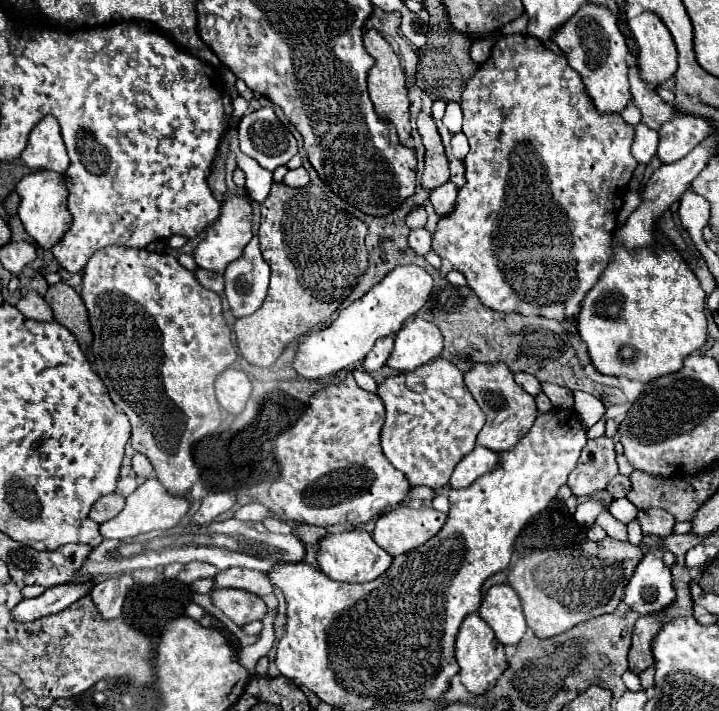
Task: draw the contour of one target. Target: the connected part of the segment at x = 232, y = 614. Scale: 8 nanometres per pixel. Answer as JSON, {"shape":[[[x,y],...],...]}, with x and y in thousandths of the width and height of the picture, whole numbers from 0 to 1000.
{"shape":[[[298,827],[295,847],[331,880],[339,880],[350,872],[364,872],[373,861],[362,838],[353,838],[350,833],[337,833],[331,827]]]}

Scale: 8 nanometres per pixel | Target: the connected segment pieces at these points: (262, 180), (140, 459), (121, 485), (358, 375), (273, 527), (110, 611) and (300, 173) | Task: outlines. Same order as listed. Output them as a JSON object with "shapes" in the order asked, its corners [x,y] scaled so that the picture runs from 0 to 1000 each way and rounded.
{"shapes":[[[[328,183],[320,186],[320,211],[328,219],[331,236],[342,245],[342,267],[345,267],[348,278],[356,284],[367,284],[376,270],[376,262],[378,262],[378,242],[367,239],[356,225],[337,217],[337,211],[331,205],[331,186]]],[[[186,639],[186,644],[184,644],[184,658],[186,658],[186,664],[189,664],[195,672],[209,672],[211,664],[214,664],[209,647],[206,647],[200,639]]],[[[167,672],[164,675],[164,681],[161,681],[161,695],[167,695],[167,698],[181,698],[186,689],[189,689],[189,675],[186,672]]],[[[492,520],[492,532],[495,532],[495,537],[506,546],[506,549],[515,549],[515,551],[523,551],[523,546],[526,546],[526,540],[523,540],[523,534],[509,523],[509,520]]],[[[373,729],[373,731],[367,731],[367,740],[370,740],[376,748],[381,748],[381,751],[403,751],[403,748],[406,748],[403,737],[395,734],[395,731],[378,731],[378,729]]],[[[150,813],[131,821],[125,838],[147,872],[164,869],[170,864],[170,850],[184,821],[186,816],[161,816],[161,813]]],[[[417,233],[412,239],[401,239],[401,245],[395,248],[392,253],[398,262],[426,262],[431,253],[428,253],[428,242]]]]}

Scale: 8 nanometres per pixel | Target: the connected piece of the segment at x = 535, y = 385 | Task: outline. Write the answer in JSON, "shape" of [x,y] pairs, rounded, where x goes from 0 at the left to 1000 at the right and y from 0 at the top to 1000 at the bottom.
{"shape":[[[720,523],[720,526],[715,526],[715,532],[718,532],[718,537],[720,537],[737,557],[748,557],[748,551],[754,551],[751,537],[748,537],[743,529],[729,526],[729,523]]]}

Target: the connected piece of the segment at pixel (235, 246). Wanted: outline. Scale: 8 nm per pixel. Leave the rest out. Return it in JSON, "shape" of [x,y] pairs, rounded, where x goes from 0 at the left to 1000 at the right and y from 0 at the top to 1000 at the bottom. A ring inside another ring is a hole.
{"shape":[[[331,270],[323,273],[314,284],[309,284],[303,307],[287,323],[287,335],[270,349],[270,366],[284,380],[312,385],[314,374],[323,366],[331,366],[331,360],[337,360],[337,352],[348,338],[350,338],[350,281],[339,270]]]}

